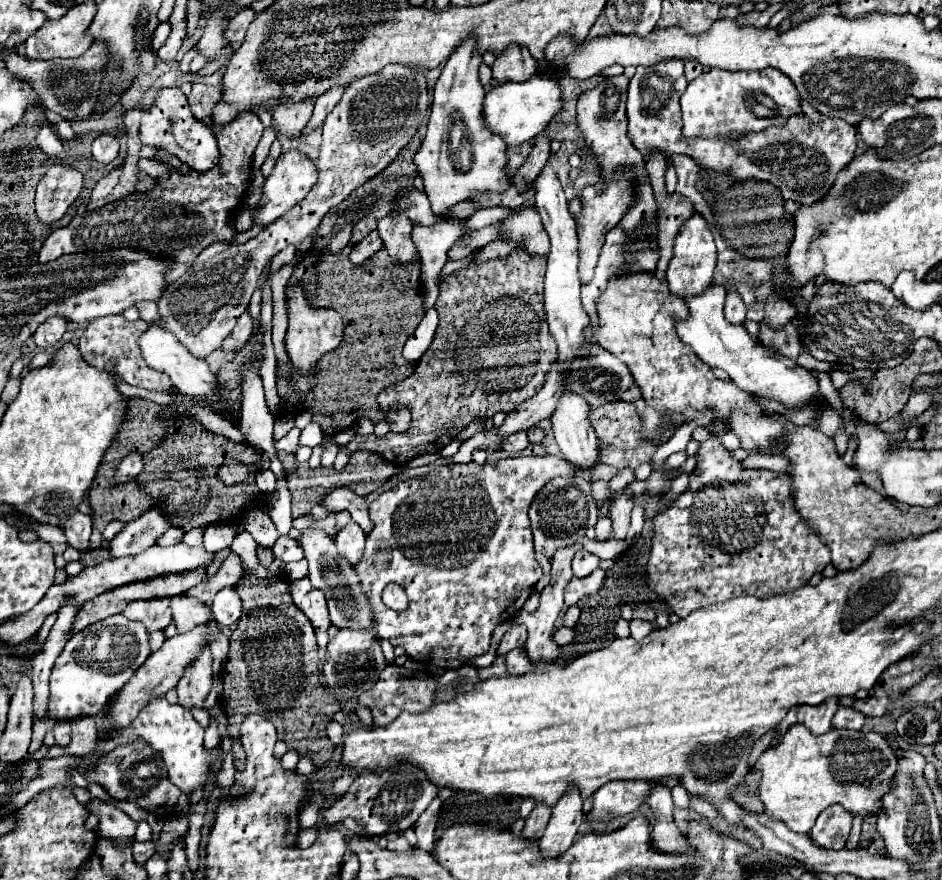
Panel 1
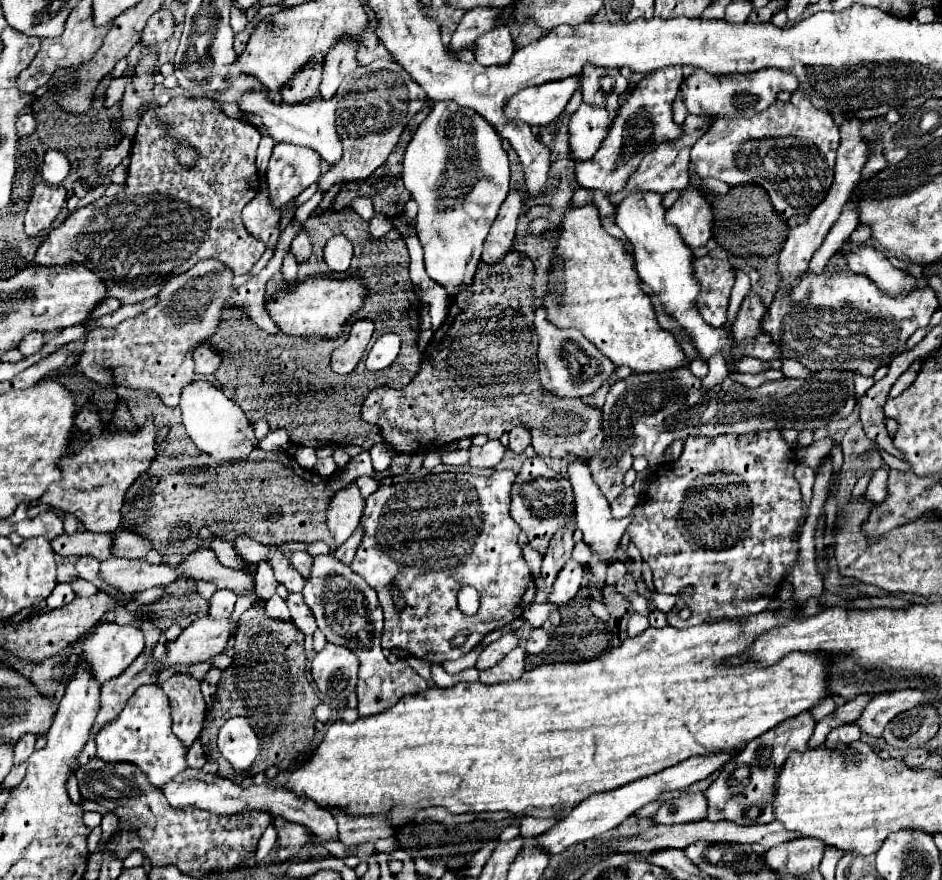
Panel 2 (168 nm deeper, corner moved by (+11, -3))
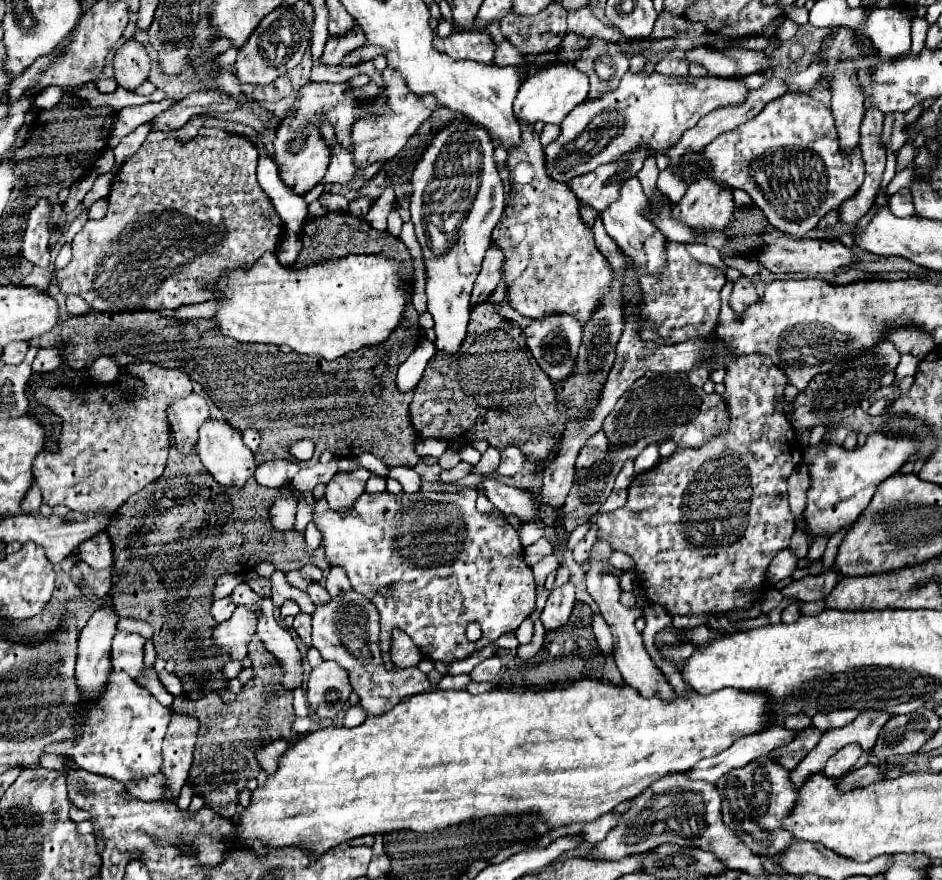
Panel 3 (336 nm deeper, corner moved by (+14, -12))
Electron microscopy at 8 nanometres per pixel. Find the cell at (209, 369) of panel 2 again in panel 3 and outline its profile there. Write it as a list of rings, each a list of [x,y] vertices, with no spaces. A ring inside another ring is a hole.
[[[150,362],[128,366],[130,374],[144,378],[146,388],[134,396],[120,394],[114,386],[102,386],[96,382],[88,382],[80,390],[68,388],[38,388],[36,400],[48,406],[52,412],[62,416],[62,434],[58,440],[58,454],[40,452],[34,460],[36,484],[42,490],[42,498],[48,506],[68,506],[76,512],[116,512],[132,494],[140,492],[150,482],[158,480],[166,466],[168,456],[168,420],[166,406],[174,398],[184,398],[192,392],[192,378],[182,370],[166,370]]]

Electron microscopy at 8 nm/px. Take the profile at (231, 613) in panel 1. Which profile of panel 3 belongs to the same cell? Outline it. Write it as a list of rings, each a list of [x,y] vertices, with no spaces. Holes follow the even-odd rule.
[[[222,598],[222,600],[216,600],[212,604],[210,612],[212,612],[212,616],[214,616],[216,622],[224,622],[224,620],[228,620],[232,616],[234,610],[236,610],[236,606],[232,604],[232,600],[230,598]]]

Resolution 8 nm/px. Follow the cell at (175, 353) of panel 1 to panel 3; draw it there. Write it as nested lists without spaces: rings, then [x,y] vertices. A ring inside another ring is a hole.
[[[216,418],[204,420],[204,424],[198,430],[196,452],[198,452],[204,468],[216,478],[216,482],[220,482],[224,486],[242,486],[250,476],[254,476],[256,464],[254,464],[252,450],[244,444],[242,434],[224,420],[216,420]]]

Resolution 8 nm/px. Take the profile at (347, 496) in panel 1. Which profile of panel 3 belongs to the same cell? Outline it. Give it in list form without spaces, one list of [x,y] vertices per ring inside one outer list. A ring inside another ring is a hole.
[[[332,566],[328,576],[324,578],[324,588],[330,592],[330,596],[338,596],[342,590],[350,590],[350,580],[342,566]]]

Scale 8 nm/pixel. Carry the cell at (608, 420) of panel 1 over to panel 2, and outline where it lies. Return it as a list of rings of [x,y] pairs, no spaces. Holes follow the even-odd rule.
[[[511,251],[497,265],[481,263],[473,285],[463,289],[455,303],[449,305],[447,321],[435,331],[433,341],[423,353],[421,371],[401,391],[379,387],[373,389],[363,405],[363,419],[379,425],[385,443],[399,453],[433,451],[449,445],[463,437],[475,437],[479,433],[489,439],[499,439],[515,425],[523,425],[533,435],[533,449],[539,457],[565,457],[567,453],[593,457],[599,453],[603,431],[601,431],[601,409],[585,405],[581,399],[555,399],[539,387],[537,375],[537,333],[533,327],[533,287],[535,271],[529,257]]]

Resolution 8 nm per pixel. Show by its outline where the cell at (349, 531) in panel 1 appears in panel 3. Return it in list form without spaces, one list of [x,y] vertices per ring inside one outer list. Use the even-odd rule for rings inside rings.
[[[358,466],[350,474],[336,474],[334,480],[326,488],[326,502],[330,504],[330,510],[342,514],[352,508],[352,504],[364,494],[364,484],[372,476],[366,468]]]

